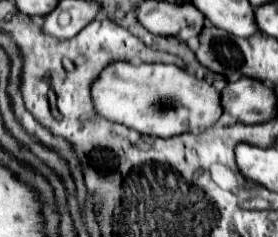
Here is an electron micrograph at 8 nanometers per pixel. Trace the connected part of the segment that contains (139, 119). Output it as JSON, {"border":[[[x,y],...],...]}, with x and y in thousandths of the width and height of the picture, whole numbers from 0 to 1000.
{"border":[[[453,253],[403,262],[331,346],[324,397],[353,489],[532,574],[640,574],[705,532],[755,532],[799,481],[784,380],[626,270],[561,262],[489,278]]]}

